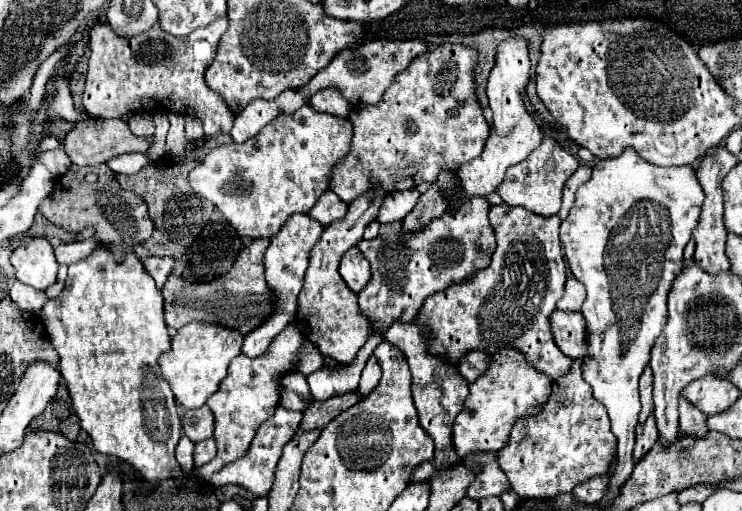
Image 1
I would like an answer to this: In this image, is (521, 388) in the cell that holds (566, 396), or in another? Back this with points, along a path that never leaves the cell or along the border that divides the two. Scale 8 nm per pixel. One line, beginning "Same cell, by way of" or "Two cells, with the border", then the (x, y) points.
Two cells, with the border (495, 453), (507, 444), (511, 429), (518, 420), (523, 417), (535, 416), (541, 411), (542, 406), (546, 404), (552, 393), (553, 383)

